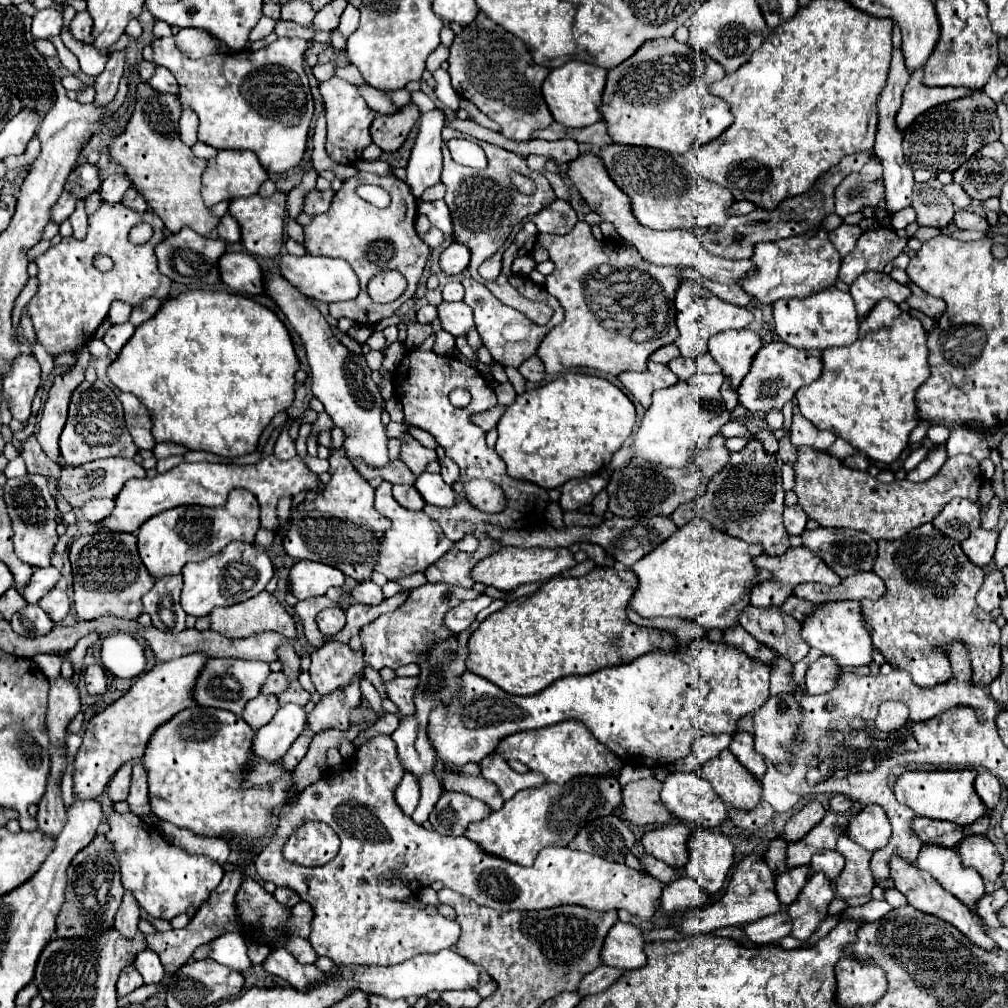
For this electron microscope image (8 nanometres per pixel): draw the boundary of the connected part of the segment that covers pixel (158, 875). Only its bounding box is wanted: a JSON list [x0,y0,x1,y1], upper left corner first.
[107,812,225,920]

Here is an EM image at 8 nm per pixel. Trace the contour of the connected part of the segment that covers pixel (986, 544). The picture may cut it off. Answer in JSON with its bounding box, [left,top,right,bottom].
[961,528,997,566]

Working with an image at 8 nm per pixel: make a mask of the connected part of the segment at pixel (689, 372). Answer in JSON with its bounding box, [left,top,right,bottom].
[669,358,695,380]

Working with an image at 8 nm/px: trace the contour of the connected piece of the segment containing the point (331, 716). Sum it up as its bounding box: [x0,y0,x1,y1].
[307,678,361,734]

